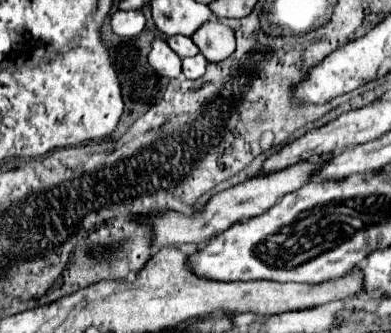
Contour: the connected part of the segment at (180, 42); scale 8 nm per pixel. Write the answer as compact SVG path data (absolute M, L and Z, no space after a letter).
M185 35L169 37L167 43L169 43L171 49L175 49L175 53L177 53L179 57L191 57L191 55L197 55L197 53L199 53L199 49L197 49L197 45L193 43L193 39L191 39L191 37L185 37Z

